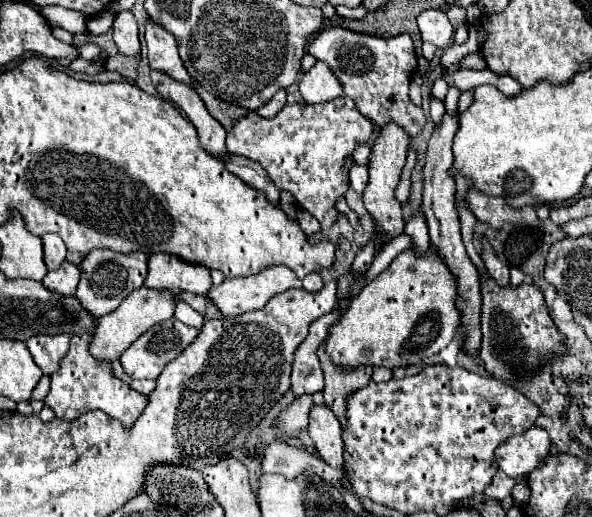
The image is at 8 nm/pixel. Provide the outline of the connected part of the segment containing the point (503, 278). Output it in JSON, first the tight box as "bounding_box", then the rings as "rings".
{"bounding_box":[480,236,510,286],"rings":[[[480,236],[480,244],[482,244],[482,260],[484,260],[484,266],[490,272],[490,276],[494,280],[498,280],[498,284],[508,286],[510,284],[510,270],[508,270],[508,266],[498,260],[498,256],[494,254],[494,248],[490,246],[486,236]]]}

